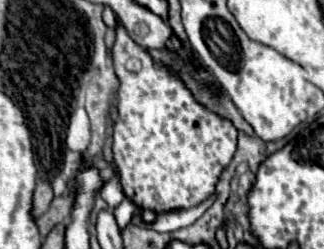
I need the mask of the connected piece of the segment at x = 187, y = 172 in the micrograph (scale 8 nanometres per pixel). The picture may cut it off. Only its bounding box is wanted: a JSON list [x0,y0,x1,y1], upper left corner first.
[111,28,237,214]

